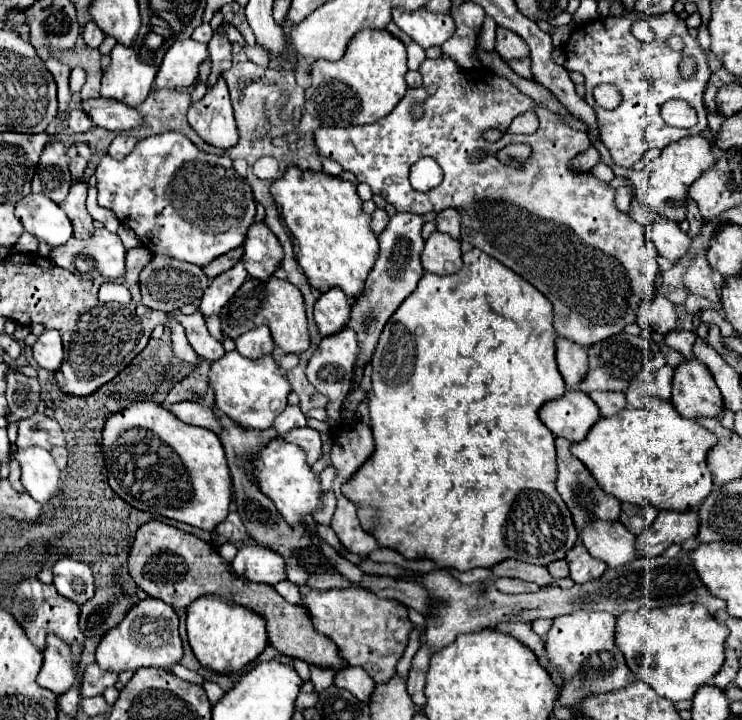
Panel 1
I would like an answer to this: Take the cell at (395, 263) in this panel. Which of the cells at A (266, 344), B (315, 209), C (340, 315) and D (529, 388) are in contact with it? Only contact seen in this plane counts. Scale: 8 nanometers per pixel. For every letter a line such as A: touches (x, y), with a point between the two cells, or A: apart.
A: apart
B: touches (370, 269)
C: touches (349, 313)
D: touches (393, 314)

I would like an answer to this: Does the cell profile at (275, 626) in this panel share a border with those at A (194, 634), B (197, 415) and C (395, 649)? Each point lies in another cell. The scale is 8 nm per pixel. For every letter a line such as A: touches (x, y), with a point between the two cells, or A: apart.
A: touches (239, 605)
B: apart
C: touches (323, 633)

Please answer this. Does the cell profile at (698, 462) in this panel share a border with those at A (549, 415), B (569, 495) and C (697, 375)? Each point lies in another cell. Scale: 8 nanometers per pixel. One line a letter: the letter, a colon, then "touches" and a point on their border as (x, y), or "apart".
A: touches (587, 433)
B: touches (592, 475)
C: touches (679, 413)

